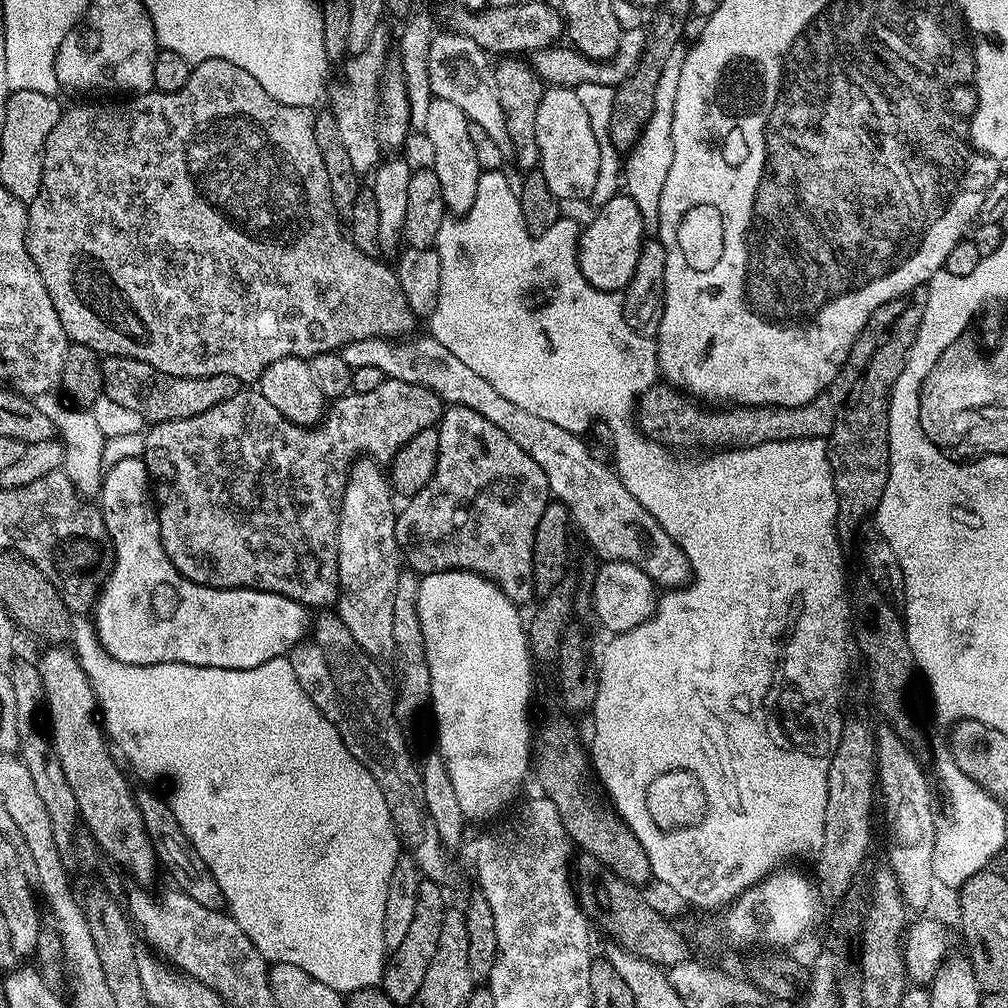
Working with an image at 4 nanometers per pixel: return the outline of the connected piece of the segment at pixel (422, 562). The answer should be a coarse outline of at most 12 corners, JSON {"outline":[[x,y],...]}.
{"outline":[[443,409],[430,482],[399,509],[403,563],[536,596],[542,466]]}

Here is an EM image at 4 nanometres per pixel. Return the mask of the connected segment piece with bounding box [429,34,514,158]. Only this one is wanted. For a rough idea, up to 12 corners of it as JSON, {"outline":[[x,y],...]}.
{"outline":[[433,35],[434,92],[514,157],[489,53]]}

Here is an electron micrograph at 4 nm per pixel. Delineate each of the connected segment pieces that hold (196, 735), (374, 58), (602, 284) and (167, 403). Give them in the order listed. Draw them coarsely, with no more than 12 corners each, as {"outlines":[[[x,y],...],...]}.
{"outlines":[[[72,616],[102,727],[165,780],[265,960],[386,963],[402,845],[275,656],[127,664]],[[387,31],[343,61],[330,110],[354,170],[382,159],[376,130]],[[618,194],[576,247],[582,278],[620,294],[646,239],[644,212]],[[104,356],[104,395],[149,425],[234,398],[230,374],[171,376]]]}

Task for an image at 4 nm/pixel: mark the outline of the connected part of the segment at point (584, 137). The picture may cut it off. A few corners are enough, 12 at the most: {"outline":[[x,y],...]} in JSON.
{"outline":[[573,87],[544,91],[539,171],[557,201],[591,199],[601,150]]}

